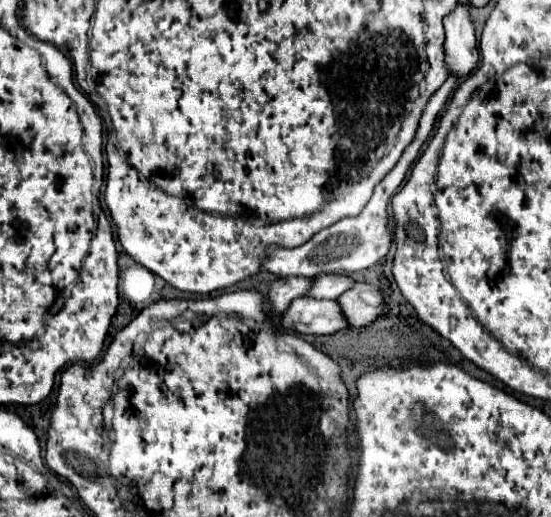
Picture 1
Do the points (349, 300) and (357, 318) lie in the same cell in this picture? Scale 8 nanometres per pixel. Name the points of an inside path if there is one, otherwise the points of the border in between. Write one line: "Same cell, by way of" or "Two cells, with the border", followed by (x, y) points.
Same cell, by way of (353, 309)

